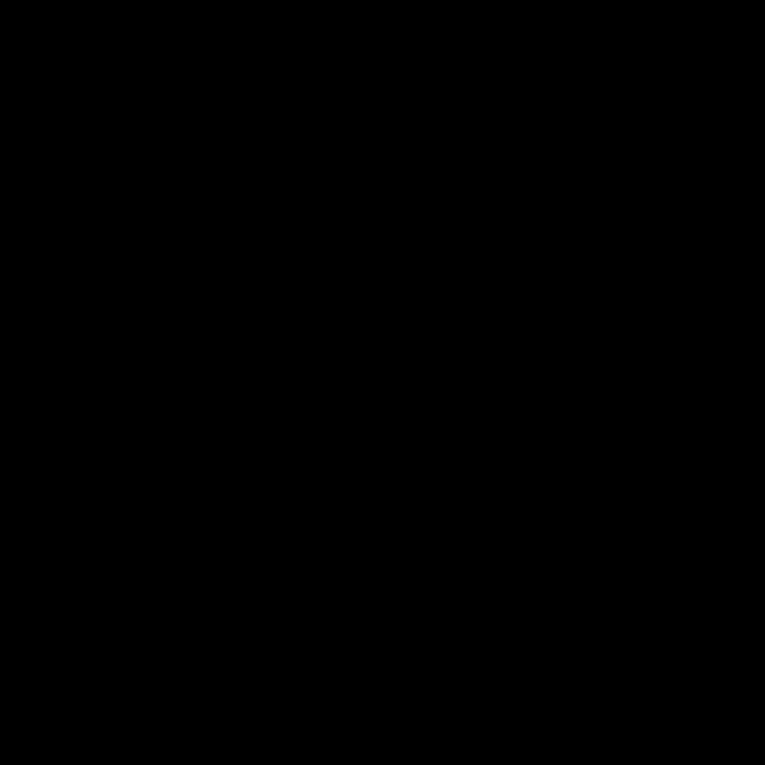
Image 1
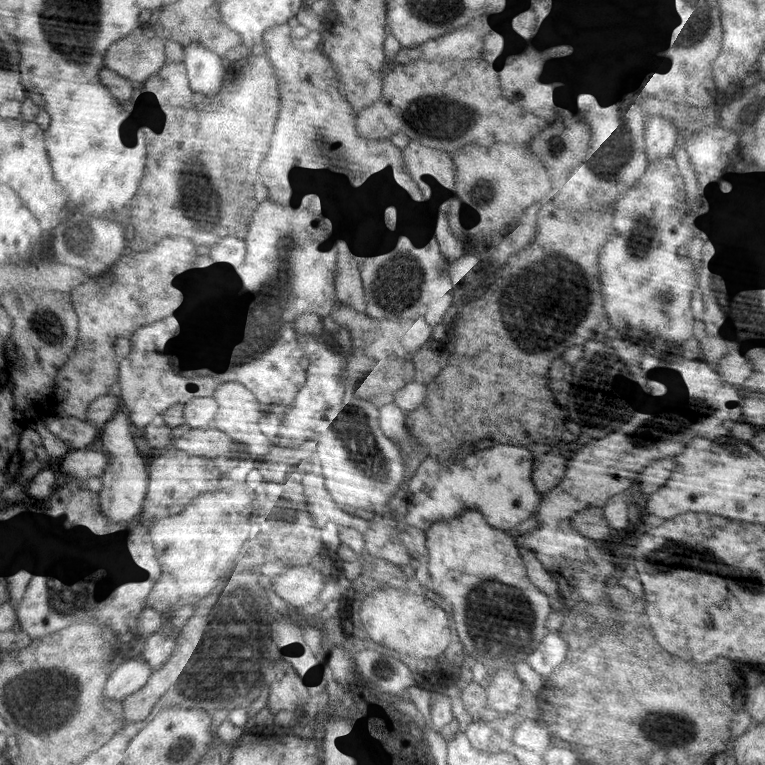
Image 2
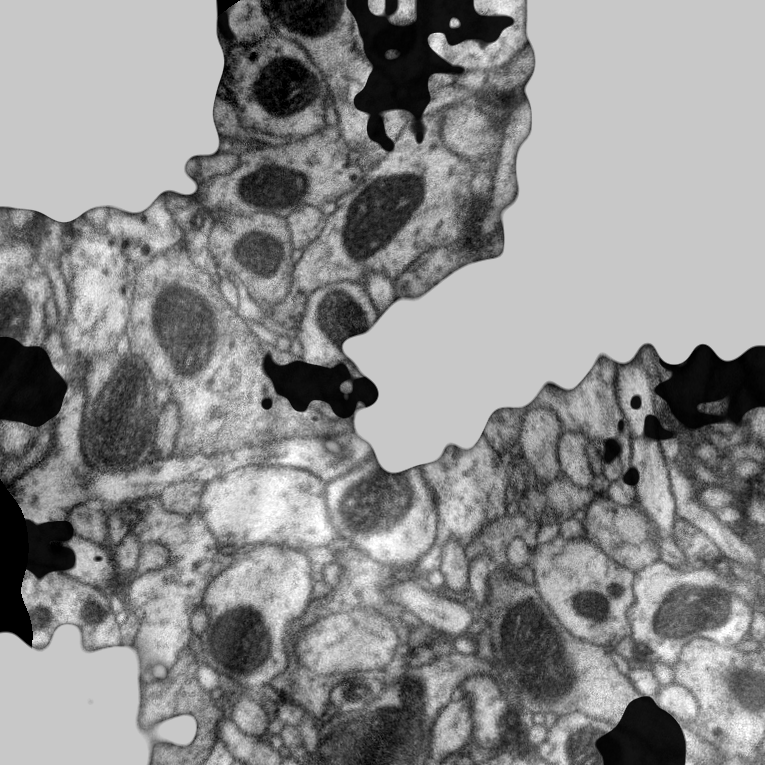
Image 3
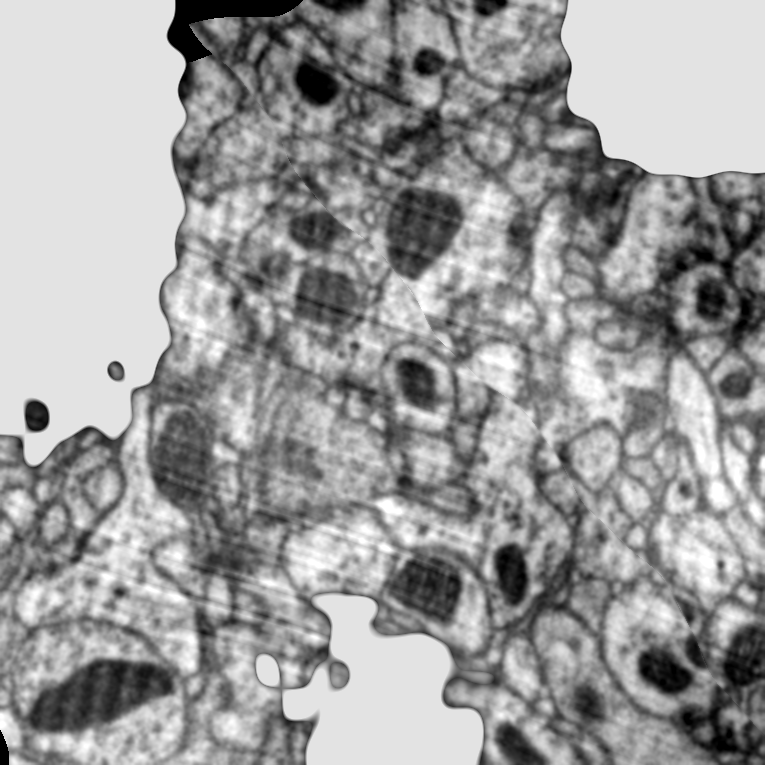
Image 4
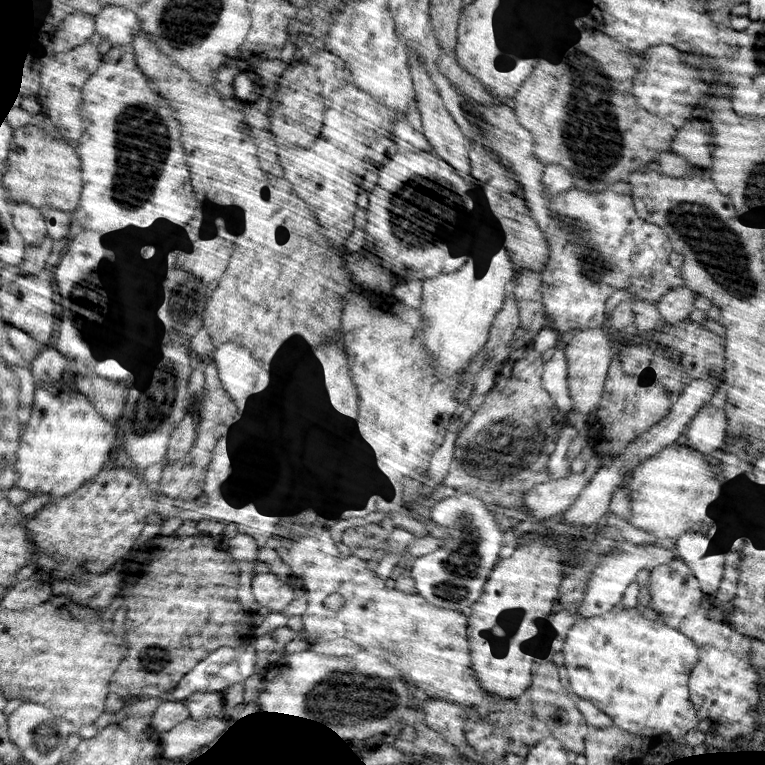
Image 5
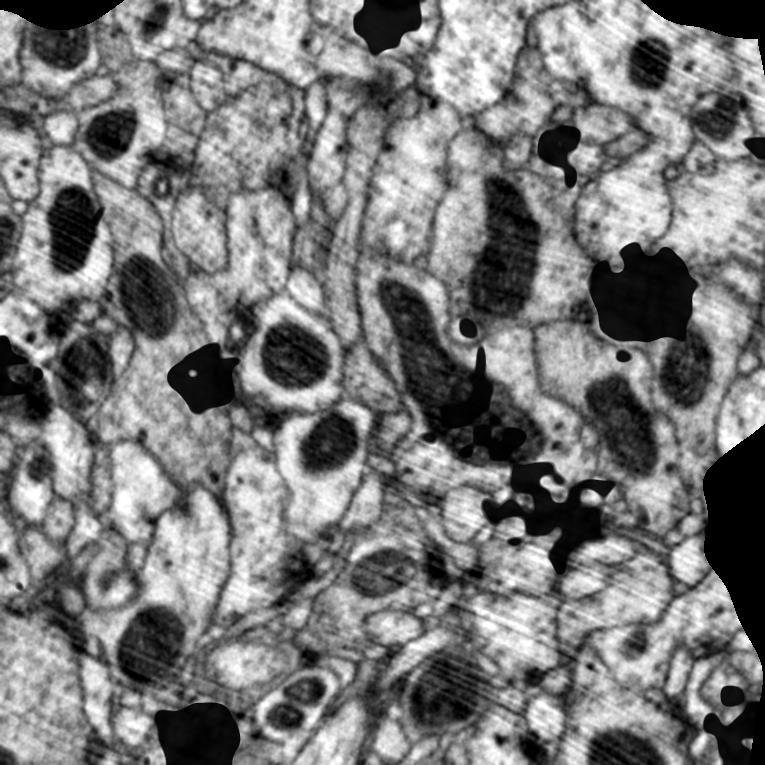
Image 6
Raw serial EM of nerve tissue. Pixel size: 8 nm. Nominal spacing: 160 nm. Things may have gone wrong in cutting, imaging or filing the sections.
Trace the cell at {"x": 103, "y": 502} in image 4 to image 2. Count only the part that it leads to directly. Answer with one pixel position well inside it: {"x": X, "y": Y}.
{"x": 732, "y": 368}

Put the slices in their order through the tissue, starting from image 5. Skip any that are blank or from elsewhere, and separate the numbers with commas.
5, 6, 2, 3, 4

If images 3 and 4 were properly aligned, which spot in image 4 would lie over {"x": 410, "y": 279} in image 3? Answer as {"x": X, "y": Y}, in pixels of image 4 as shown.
{"x": 459, "y": 309}

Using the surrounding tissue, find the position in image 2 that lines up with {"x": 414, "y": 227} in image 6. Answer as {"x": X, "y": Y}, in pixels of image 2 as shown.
{"x": 285, "y": 152}

